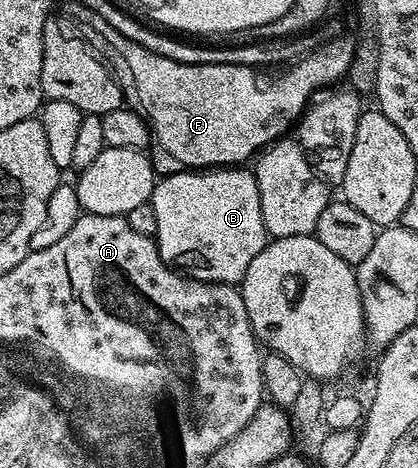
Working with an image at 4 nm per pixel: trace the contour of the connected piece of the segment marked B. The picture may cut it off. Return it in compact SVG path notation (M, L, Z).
M218 166L213 170L178 170L175 176L166 176L157 181L154 185L154 195L152 203L156 212L156 234L154 239L158 245L158 253L165 264L171 268L190 276L193 280L207 280L217 284L241 285L244 274L248 274L248 266L252 266L252 258L264 250L268 242L266 227L264 226L264 214L260 210L260 190L256 186L256 178L253 171L246 166Z

